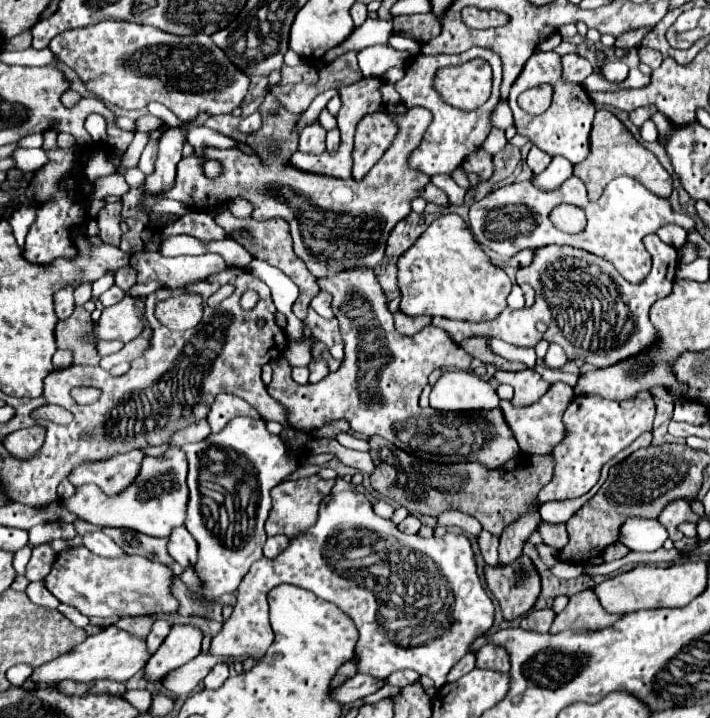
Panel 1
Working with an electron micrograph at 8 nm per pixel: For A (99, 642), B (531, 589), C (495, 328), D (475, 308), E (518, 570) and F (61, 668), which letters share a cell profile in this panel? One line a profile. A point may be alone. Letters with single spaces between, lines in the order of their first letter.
A F
B E
C
D

